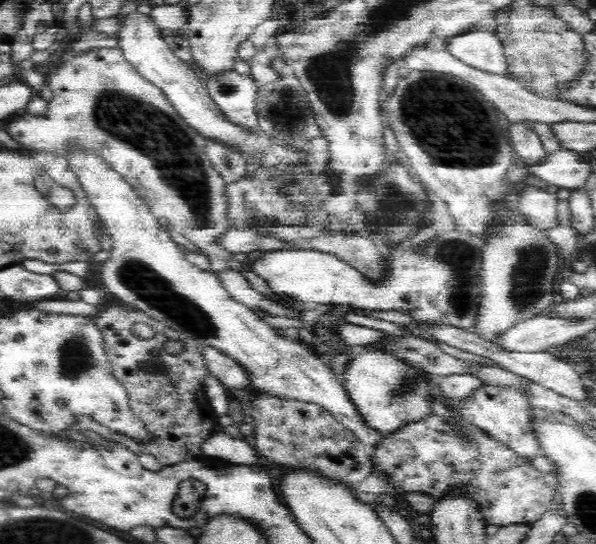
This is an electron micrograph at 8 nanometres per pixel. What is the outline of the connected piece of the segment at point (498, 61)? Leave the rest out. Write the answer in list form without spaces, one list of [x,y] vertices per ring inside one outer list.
[[[466,31],[447,40],[446,52],[468,67],[508,75],[504,46],[489,31]]]

